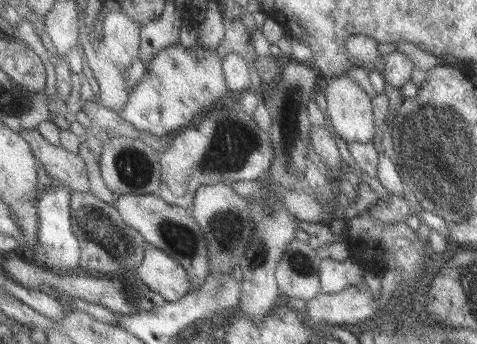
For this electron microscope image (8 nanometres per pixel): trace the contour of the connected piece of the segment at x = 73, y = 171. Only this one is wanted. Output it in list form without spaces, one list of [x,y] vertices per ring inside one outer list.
[[[22,129],[17,132],[27,143],[39,166],[43,166],[51,181],[60,183],[72,192],[90,192],[86,169],[77,153],[68,152],[46,141],[37,129]]]

